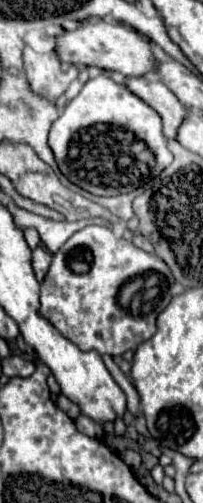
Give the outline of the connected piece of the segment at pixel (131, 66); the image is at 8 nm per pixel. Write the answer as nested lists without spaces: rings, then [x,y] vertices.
[[[84,21],[78,29],[62,31],[56,35],[56,55],[62,63],[72,65],[94,65],[100,69],[112,69],[126,77],[140,77],[156,69],[156,57],[150,51],[150,45],[138,37],[136,31],[128,31],[120,23],[88,23]]]

